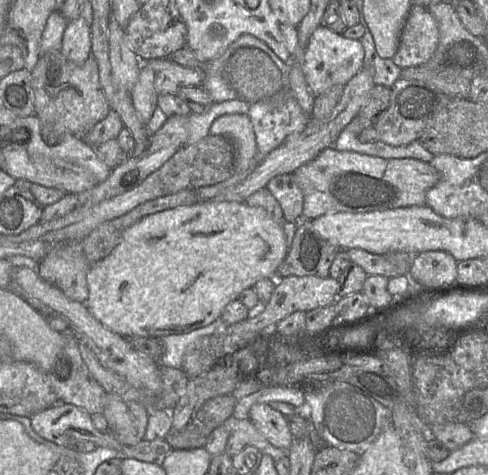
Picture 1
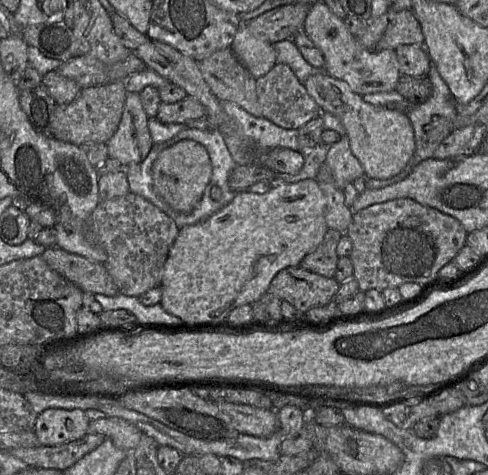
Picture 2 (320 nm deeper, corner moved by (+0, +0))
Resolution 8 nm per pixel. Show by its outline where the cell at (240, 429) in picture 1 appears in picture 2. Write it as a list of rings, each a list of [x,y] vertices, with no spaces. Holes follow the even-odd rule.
[[[106,417],[91,421],[89,433],[103,434],[114,445],[126,451],[133,451],[141,440],[141,431],[133,424],[117,417]]]

